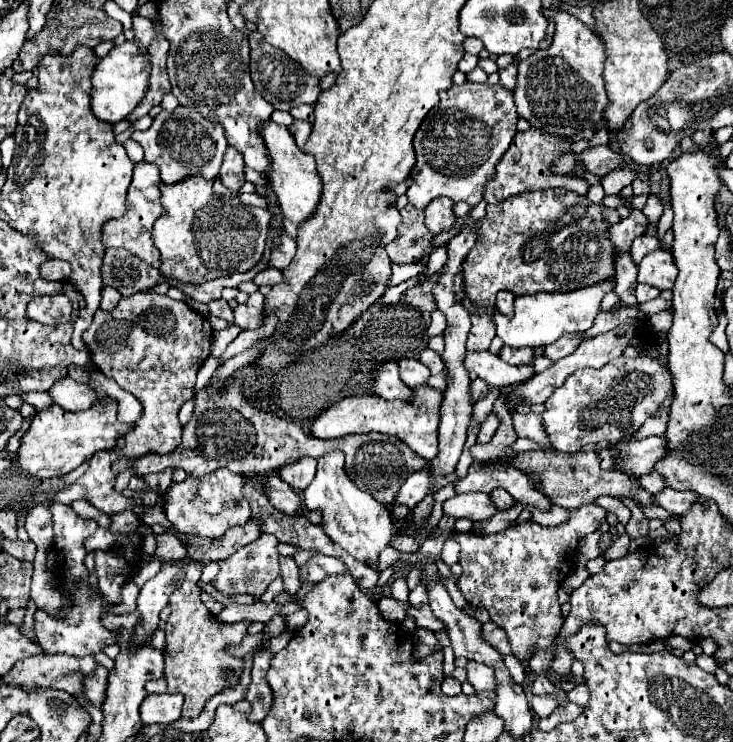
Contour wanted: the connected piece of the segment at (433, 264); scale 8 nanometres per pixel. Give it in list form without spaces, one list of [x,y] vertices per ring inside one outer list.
[[[442,244],[442,246],[438,246],[434,252],[432,252],[432,256],[430,256],[430,260],[428,260],[428,268],[430,268],[430,272],[438,272],[444,264],[446,264],[446,254],[447,246],[446,244]]]

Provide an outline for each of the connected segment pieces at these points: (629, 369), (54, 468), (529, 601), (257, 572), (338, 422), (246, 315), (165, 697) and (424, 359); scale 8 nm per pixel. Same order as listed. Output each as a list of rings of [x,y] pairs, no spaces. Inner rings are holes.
[[[650,354],[636,358],[620,356],[600,370],[584,368],[568,376],[564,386],[546,400],[542,422],[552,448],[560,452],[580,452],[588,444],[628,440],[672,394],[672,374],[662,360]]]
[[[108,400],[106,406],[92,406],[84,412],[64,412],[64,408],[50,406],[42,410],[32,420],[32,426],[20,440],[18,450],[18,466],[40,480],[64,476],[76,470],[84,460],[88,460],[94,452],[112,450],[116,446],[118,434],[126,434],[128,426],[116,420],[116,400]]]
[[[592,504],[573,510],[569,520],[556,528],[546,528],[528,520],[490,536],[474,532],[456,536],[462,546],[462,574],[456,586],[468,604],[486,608],[490,620],[504,628],[512,654],[522,662],[526,676],[530,674],[530,658],[538,652],[538,648],[548,648],[563,626],[558,588],[576,568],[574,554],[578,542],[599,529],[604,518],[606,510]]]
[[[272,534],[260,536],[260,540],[254,540],[252,544],[240,548],[234,552],[230,558],[220,562],[220,572],[212,580],[212,584],[224,592],[224,594],[252,594],[252,596],[262,596],[268,588],[268,584],[280,574],[278,570],[278,540]],[[248,574],[254,574],[250,580],[246,580]]]
[[[432,386],[412,388],[410,400],[394,400],[388,402],[380,396],[372,394],[352,394],[342,398],[328,410],[324,410],[318,420],[312,424],[312,436],[316,438],[340,438],[346,434],[362,434],[362,432],[382,432],[390,436],[398,436],[404,444],[408,444],[418,456],[432,460],[438,452],[438,422],[440,422],[440,404],[444,400],[444,392]]]
[[[254,292],[248,296],[244,304],[238,304],[234,308],[234,324],[238,324],[242,330],[254,330],[262,326],[262,312],[264,312],[264,296],[260,292]]]
[[[148,694],[140,706],[144,724],[168,724],[180,718],[184,696],[180,694]]]
[[[424,348],[424,352],[420,354],[420,362],[422,364],[426,364],[428,368],[430,368],[430,372],[432,374],[440,374],[444,370],[444,362],[442,362],[442,358],[434,352],[434,350],[430,350],[430,348]]]

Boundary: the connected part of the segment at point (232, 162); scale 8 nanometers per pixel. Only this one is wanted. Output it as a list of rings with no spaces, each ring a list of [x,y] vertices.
[[[228,146],[228,150],[224,152],[224,162],[220,166],[218,178],[226,188],[234,192],[238,192],[238,188],[244,184],[244,160],[236,148]]]

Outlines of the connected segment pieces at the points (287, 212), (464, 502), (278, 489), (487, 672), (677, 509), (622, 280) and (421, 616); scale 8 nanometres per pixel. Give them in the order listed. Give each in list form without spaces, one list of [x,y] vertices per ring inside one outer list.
[[[268,120],[262,128],[262,136],[264,136],[264,144],[270,152],[272,158],[272,168],[270,168],[270,186],[278,196],[278,204],[282,208],[284,214],[284,230],[290,238],[298,236],[298,228],[304,220],[308,220],[308,216],[312,216],[312,212],[316,212],[318,204],[320,204],[320,192],[322,192],[322,182],[320,176],[316,172],[316,162],[312,154],[302,152],[296,142],[292,140],[292,134],[288,132],[286,126],[280,126],[272,120]]]
[[[470,492],[470,494],[456,494],[454,498],[444,502],[444,514],[454,518],[468,518],[472,522],[488,520],[498,512],[492,498],[482,492]]]
[[[272,476],[268,480],[268,496],[276,508],[280,508],[284,514],[298,514],[302,508],[302,498],[298,492],[294,492],[284,480],[278,476]]]
[[[470,660],[466,670],[468,670],[468,682],[476,690],[496,690],[496,676],[494,676],[492,666]]]
[[[664,488],[662,492],[656,494],[656,504],[674,514],[688,512],[688,508],[692,508],[692,504],[696,504],[696,500],[700,500],[700,496],[696,496],[696,492],[678,492],[672,488]]]
[[[624,252],[620,256],[620,260],[616,262],[616,286],[614,292],[620,298],[620,304],[630,308],[636,306],[636,296],[634,296],[634,288],[636,288],[636,274],[638,274],[638,266],[630,260],[630,254]]]
[[[422,604],[418,608],[416,606],[410,606],[406,614],[412,616],[412,618],[416,618],[416,626],[418,628],[428,628],[432,632],[444,630],[444,624],[440,624],[440,620],[436,620],[436,616],[432,616],[432,610],[428,608],[428,604]]]

